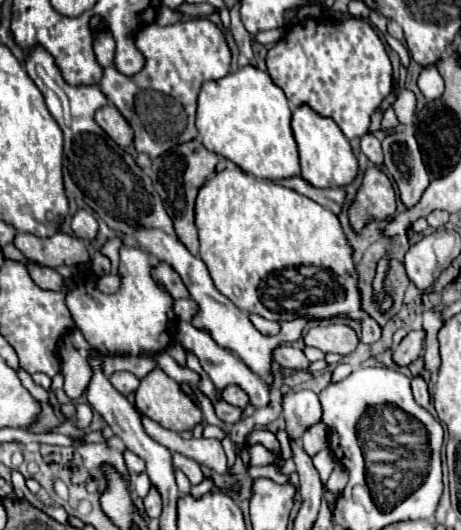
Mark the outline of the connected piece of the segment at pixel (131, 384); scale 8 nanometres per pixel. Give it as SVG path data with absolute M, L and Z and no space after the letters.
M117 371L109 377L111 385L123 393L123 395L131 395L137 387L139 387L139 379L133 375L133 373L127 373L127 371Z

